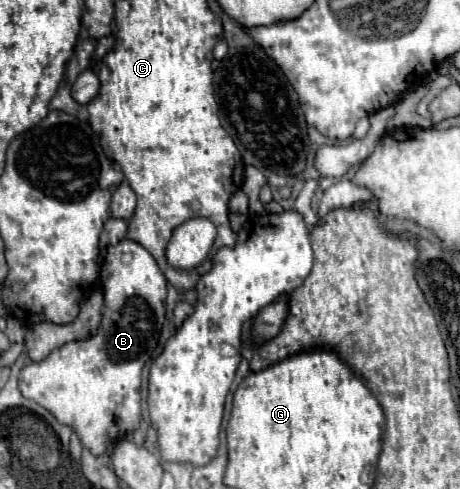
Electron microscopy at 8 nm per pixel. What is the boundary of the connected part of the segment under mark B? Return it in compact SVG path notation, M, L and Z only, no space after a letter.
M123 239L117 245L109 245L99 271L105 311L95 335L79 341L69 341L67 345L55 349L47 359L39 363L29 363L19 373L19 391L25 399L31 399L51 411L55 419L63 425L75 429L81 439L81 445L101 455L111 455L115 443L121 439L131 439L139 429L141 421L141 371L145 361L153 355L159 335L165 323L165 299L167 299L167 281L157 267L153 255L143 249L139 243Z

